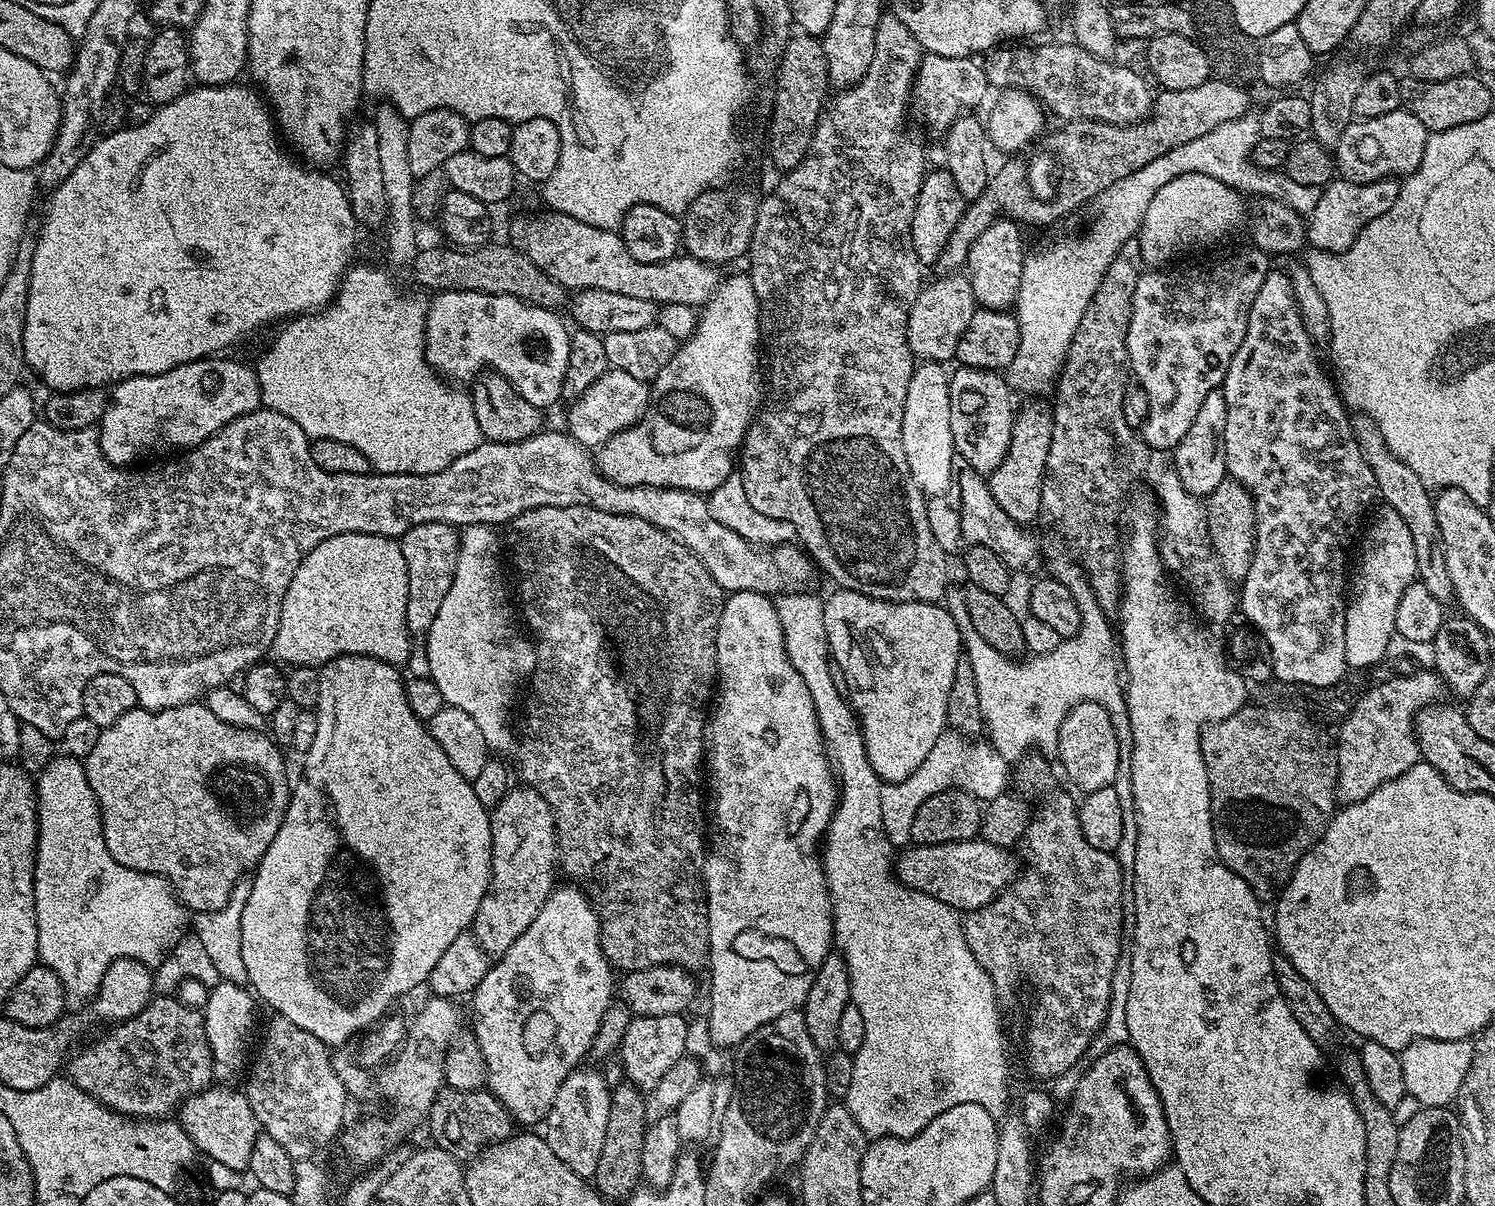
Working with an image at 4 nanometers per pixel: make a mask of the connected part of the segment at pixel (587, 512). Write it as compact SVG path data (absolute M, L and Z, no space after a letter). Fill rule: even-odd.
M588 504L542 506L515 516L508 530L506 544L512 547L516 588L520 591L518 608L524 611L523 623L526 628L528 623L527 631L536 646L536 670L530 677L532 693L524 708L524 729L518 732L514 757L516 768L524 779L521 781L542 794L554 814L559 871L573 876L577 885L588 883L587 891L594 901L596 913L600 915L600 945L613 969L624 968L625 973L630 973L651 968L654 964L703 969L708 962L708 902L701 856L706 848L706 812L700 809L700 788L702 792L706 712L700 707L704 703L707 705L714 696L716 639L726 593L686 545L637 516L598 510Z

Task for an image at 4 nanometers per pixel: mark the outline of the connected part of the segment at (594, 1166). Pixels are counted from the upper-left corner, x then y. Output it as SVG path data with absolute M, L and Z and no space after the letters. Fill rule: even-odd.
M577 1067L570 1075L564 1079L562 1086L558 1090L558 1098L554 1098L554 1106L550 1106L550 1114L542 1128L544 1141L574 1170L574 1174L585 1178L595 1177L598 1170L598 1158L602 1154L602 1142L606 1142L606 1122L610 1118L610 1098L612 1093L608 1083L604 1080L599 1071L592 1068Z

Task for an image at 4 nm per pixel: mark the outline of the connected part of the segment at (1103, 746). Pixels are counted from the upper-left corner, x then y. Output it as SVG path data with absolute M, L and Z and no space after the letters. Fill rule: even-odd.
M1082 702L1066 714L1060 727L1056 752L1064 772L1087 794L1099 788L1109 787L1113 783L1116 771L1122 768L1118 756L1118 741L1115 738L1116 727L1110 722L1110 714L1094 702Z

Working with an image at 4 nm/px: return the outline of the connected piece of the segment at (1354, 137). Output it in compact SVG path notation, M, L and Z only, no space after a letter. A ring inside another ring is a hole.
M1401 106L1382 118L1353 119L1334 149L1335 167L1339 175L1350 182L1374 182L1389 178L1407 178L1422 162L1429 130Z

